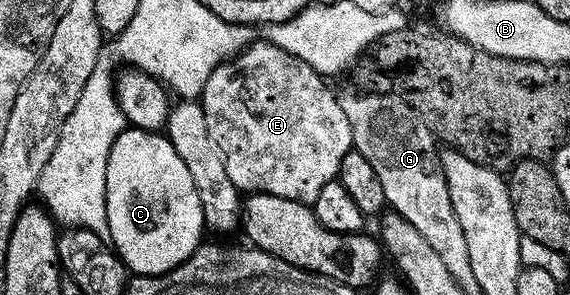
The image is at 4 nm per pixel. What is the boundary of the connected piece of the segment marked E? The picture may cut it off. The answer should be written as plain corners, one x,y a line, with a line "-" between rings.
262,40
252,41
251,45
246,46
240,54
235,55
227,62
221,63
213,72
213,76
209,76
209,80
205,80
205,88
201,95
201,105
205,112
205,124
209,128
209,136
213,136
213,144
217,144
219,157
225,164
225,172
229,176
229,180
233,180
233,184
239,191
272,194
273,196
281,196
285,200
297,200
298,202
313,204
317,200
321,188
325,188
325,184
336,181
340,177
339,169
342,168
347,153
350,155
353,150
351,129
336,91
331,91
323,82
326,82
324,75
319,74
313,68
309,68
309,64
305,64
305,60
297,60
297,56
289,56
289,52

